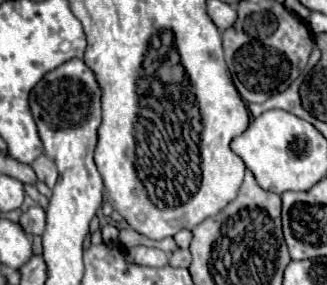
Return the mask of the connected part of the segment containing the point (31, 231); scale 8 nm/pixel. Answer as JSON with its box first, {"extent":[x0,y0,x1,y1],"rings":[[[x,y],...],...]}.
{"extent":[18,205,46,235],"rings":[[[34,205],[26,213],[22,213],[18,223],[26,235],[42,235],[46,227],[46,213],[40,205]]]}

